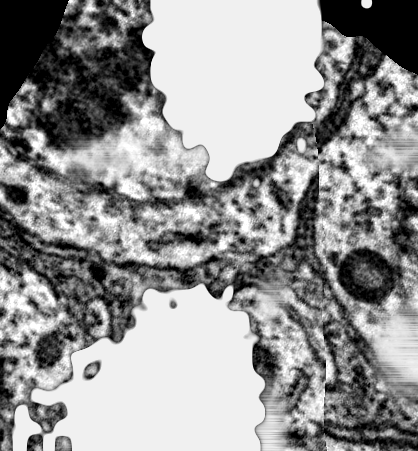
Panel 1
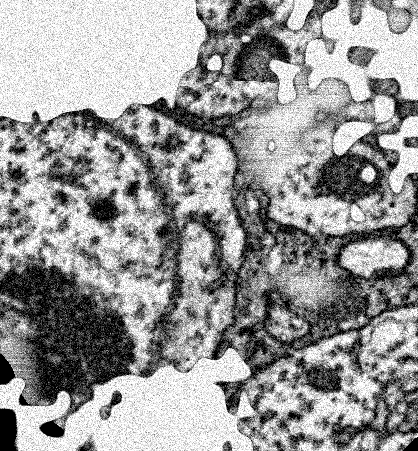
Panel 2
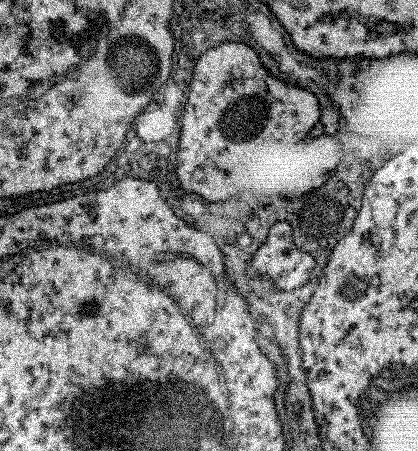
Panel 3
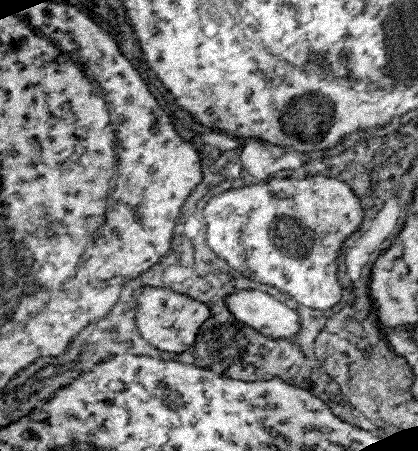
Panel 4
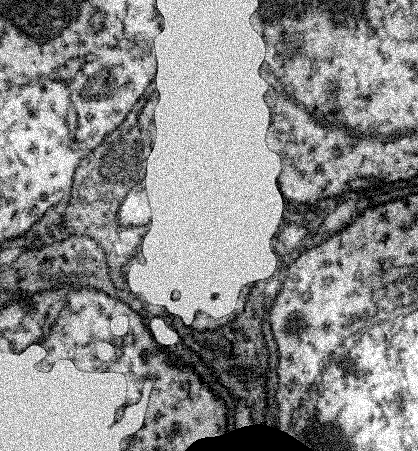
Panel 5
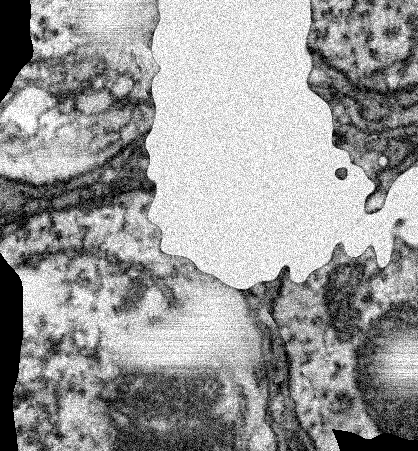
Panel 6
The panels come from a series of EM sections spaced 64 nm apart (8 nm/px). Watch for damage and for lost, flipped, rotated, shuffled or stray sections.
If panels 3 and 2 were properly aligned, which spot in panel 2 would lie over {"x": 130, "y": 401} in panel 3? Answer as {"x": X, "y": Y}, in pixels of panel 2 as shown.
{"x": 71, "y": 305}

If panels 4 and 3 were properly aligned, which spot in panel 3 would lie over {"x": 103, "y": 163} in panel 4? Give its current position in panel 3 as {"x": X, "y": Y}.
{"x": 104, "y": 272}

